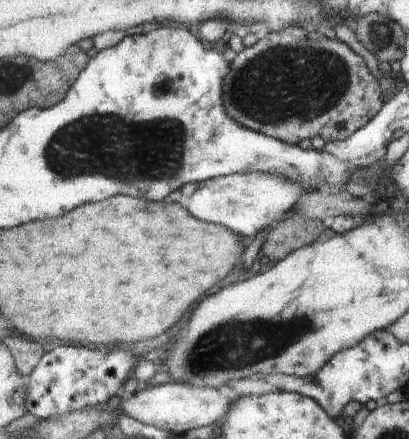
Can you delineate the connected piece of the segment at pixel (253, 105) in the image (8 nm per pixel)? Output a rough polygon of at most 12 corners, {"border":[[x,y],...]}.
{"border":[[264,32],[226,80],[242,125],[346,140],[383,107],[338,38]]}

